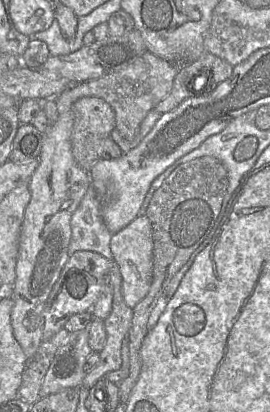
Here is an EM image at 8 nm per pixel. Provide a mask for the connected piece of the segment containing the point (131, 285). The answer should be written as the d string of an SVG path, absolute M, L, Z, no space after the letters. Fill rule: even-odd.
M147 215L136 217L126 227L113 234L110 243L113 261L122 275L122 294L125 303L133 309L148 293L153 276L153 228Z

